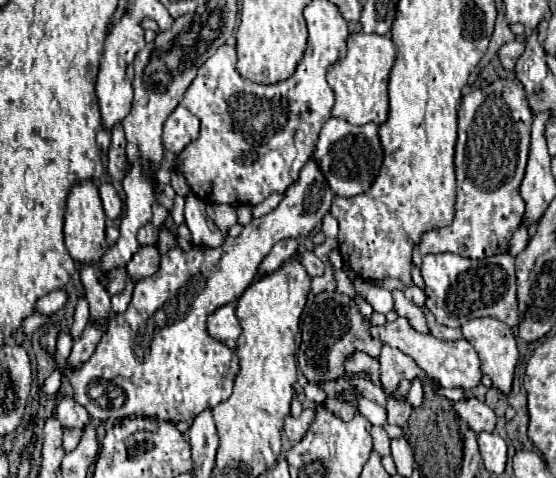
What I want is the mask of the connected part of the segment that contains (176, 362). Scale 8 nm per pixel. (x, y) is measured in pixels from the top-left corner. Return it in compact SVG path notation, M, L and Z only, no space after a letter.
M309 159L305 169L301 169L299 173L299 181L295 181L285 191L279 207L259 219L253 219L249 225L243 227L239 237L225 237L221 247L193 245L193 249L187 253L179 247L169 249L161 257L159 271L137 281L127 311L117 313L113 315L113 319L109 319L107 331L103 333L91 359L85 361L81 367L63 365L63 375L73 387L75 401L81 401L81 405L85 405L91 419L95 421L107 421L127 415L155 415L173 423L193 421L203 409L213 409L221 401L227 401L239 373L239 357L233 349L207 333L207 315L213 313L217 307L241 297L241 293L257 275L257 265L277 241L307 237L329 211L331 199L333 193L329 189L329 183L325 181L325 177L321 177L321 171L317 169L317 165L313 165L313 159Z

